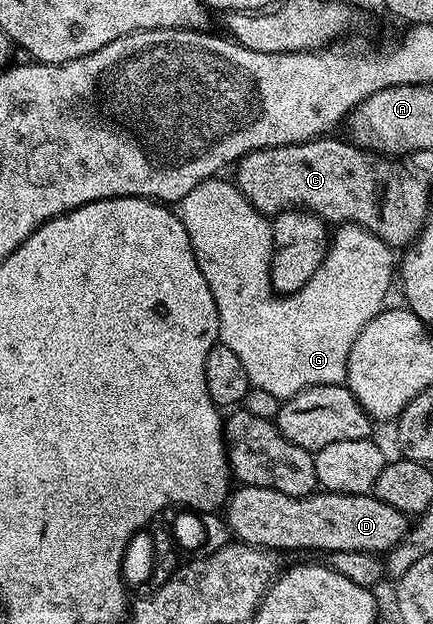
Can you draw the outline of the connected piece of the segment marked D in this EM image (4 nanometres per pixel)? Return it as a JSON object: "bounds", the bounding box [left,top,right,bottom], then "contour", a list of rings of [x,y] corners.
{"bounds":[223,485,411,555],"contour":[[[254,485],[234,488],[223,506],[223,516],[230,534],[240,544],[266,551],[321,549],[325,553],[363,551],[385,555],[411,528],[406,514],[387,507],[387,503],[372,495],[314,491],[307,497],[292,497],[278,489]]]}

